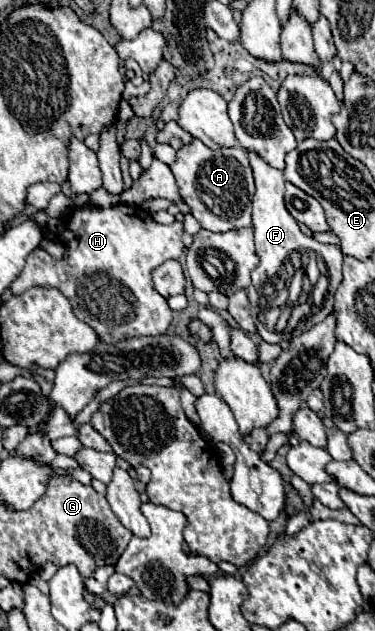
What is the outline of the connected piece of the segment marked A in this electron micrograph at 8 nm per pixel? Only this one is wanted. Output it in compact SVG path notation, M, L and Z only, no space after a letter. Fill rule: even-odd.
M193 139L177 149L177 159L169 165L169 169L177 181L181 201L191 209L191 215L203 229L221 233L251 225L251 199L255 185L245 149L229 147L213 151L203 141Z

